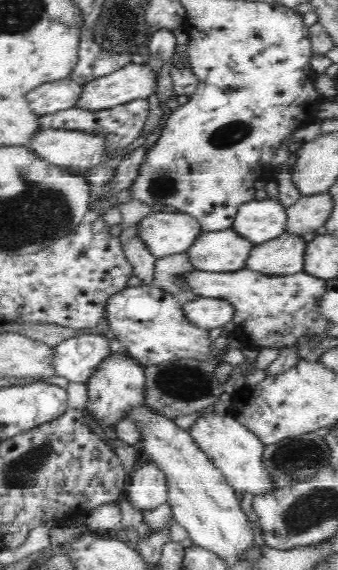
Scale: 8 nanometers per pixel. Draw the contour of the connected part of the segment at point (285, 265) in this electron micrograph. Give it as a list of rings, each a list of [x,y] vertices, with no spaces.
[[[286,231],[254,246],[246,267],[275,275],[304,271],[308,243],[304,235]]]

